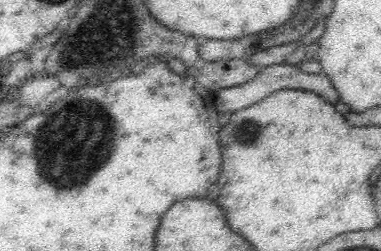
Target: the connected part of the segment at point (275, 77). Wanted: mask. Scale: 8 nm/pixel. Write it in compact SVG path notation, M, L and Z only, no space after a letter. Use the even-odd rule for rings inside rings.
M280 63L279 65L261 68L259 73L247 83L235 87L215 90L213 95L214 107L215 110L217 110L217 113L225 113L226 111L235 113L240 109L253 105L255 102L261 101L264 97L271 95L271 93L281 88L313 91L325 99L325 101L331 101L331 103L339 101L337 90L333 87L331 80L325 74L306 73L301 70L300 66Z

